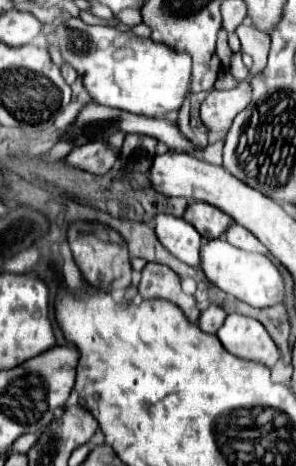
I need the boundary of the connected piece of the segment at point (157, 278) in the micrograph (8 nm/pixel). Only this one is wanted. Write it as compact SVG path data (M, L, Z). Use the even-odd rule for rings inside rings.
M159 263L145 265L145 269L141 273L139 295L143 299L167 299L167 301L175 303L177 307L181 307L181 311L185 313L187 319L191 315L191 323L197 323L197 319L201 315L201 311L197 309L195 297L187 295L187 293L183 295L179 275L175 271L171 271L167 265L159 265Z

